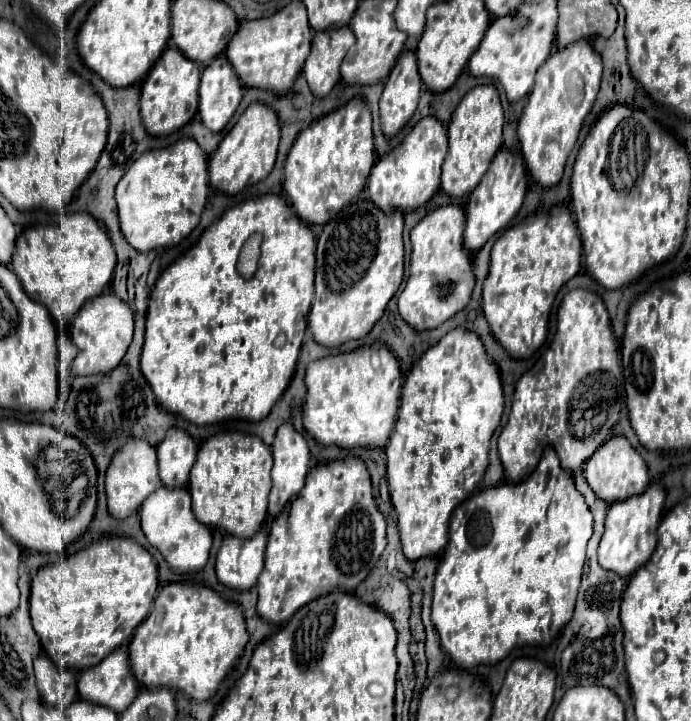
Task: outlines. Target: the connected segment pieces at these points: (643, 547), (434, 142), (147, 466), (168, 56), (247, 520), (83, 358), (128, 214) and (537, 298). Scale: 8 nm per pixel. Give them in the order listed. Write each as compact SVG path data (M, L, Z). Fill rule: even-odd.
M653 480L643 494L621 502L613 502L609 506L605 520L605 534L599 544L599 564L603 568L613 570L619 576L627 578L651 558L657 546L657 526L661 520L663 502L665 502L665 486L659 480Z
M435 116L421 118L401 140L397 148L383 154L369 176L367 188L371 200L383 210L391 212L395 208L399 210L415 210L423 206L437 190L439 190L439 176L441 176L441 164L447 154L447 130L443 122L439 122Z
M129 438L121 450L113 456L113 462L109 462L107 478L105 478L105 490L107 490L107 504L109 504L109 514L113 518L127 518L135 510L141 508L143 500L155 492L161 486L159 480L159 470L157 470L157 454L155 448L149 446L143 438Z
M169 46L153 64L153 70L149 70L141 88L141 118L145 130L153 136L167 136L169 132L185 126L197 114L199 80L201 66L191 58L185 58L185 54L175 46Z
M219 432L207 438L189 476L193 514L205 526L217 526L237 538L251 538L267 516L267 496L271 488L271 446L261 438L243 432Z
M113 292L99 294L85 302L77 312L77 318L71 326L71 340L77 346L77 356L73 360L73 374L97 374L113 370L125 356L133 338L133 312L131 308L117 298Z
M181 138L161 150L147 150L117 184L115 198L121 232L139 252L149 252L159 246L175 246L199 224L207 196L207 158L193 138Z
M553 206L553 208L547 210L547 212L537 212L535 216L527 216L525 222L519 222L519 224L515 224L513 228L509 228L509 230L495 242L495 246L493 246L493 250L491 250L489 276L487 276L485 284L483 284L483 312L485 312L485 318L487 318L489 326L491 326L491 334L499 340L499 344L501 344L513 358L527 358L527 356L531 356L531 354L545 342L545 338L547 338L547 322L549 322L549 314L551 314L553 300L555 300L559 288L561 288L569 278L573 278L573 276L579 272L579 268L581 268L581 238L579 238L579 234L577 234L577 224L573 222L571 212L569 212L565 206Z

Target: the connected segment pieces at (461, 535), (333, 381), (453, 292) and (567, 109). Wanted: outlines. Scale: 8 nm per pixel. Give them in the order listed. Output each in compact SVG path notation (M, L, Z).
M551 446L545 448L537 470L525 482L503 482L461 502L451 516L451 536L437 566L431 606L441 646L453 662L469 670L477 664L495 664L517 646L549 646L573 614L591 532L593 516L589 506L573 486L573 474L561 468Z
M371 344L347 352L343 356L327 356L309 364L305 374L305 418L307 432L323 446L337 444L341 448L353 446L385 446L395 426L397 408L401 400L401 368L397 356L385 344Z
M449 204L429 212L411 230L411 266L407 286L399 296L399 314L415 330L429 330L443 324L469 304L475 288L473 256L463 246L465 210Z
M585 38L573 42L573 46L565 46L565 50L553 52L543 66L539 66L533 90L517 126L523 160L537 184L555 186L561 180L567 156L577 142L581 124L597 96L599 82L601 56Z

